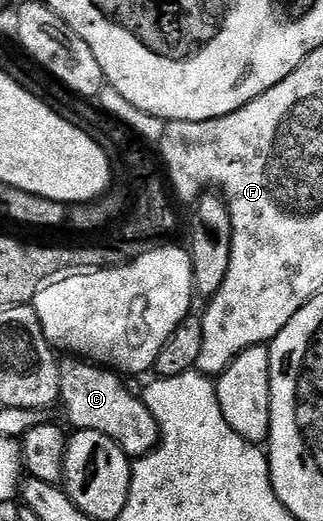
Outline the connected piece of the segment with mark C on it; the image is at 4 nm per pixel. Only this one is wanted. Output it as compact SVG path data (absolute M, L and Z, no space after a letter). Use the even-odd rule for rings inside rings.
M66 358L61 361L60 404L66 407L66 416L75 429L104 434L112 438L120 450L131 458L147 456L158 446L160 439L156 418L148 410L142 396L128 394L123 377L110 369L95 366L82 358Z

